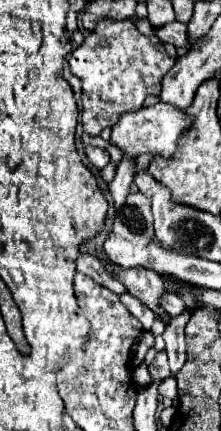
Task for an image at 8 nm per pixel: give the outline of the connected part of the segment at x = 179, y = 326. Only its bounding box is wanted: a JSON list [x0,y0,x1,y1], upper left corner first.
[164,308,190,376]

